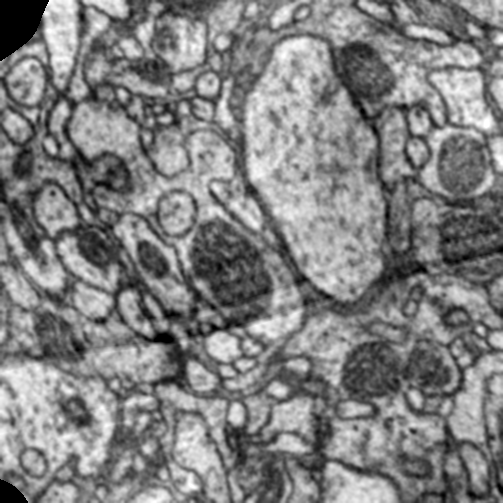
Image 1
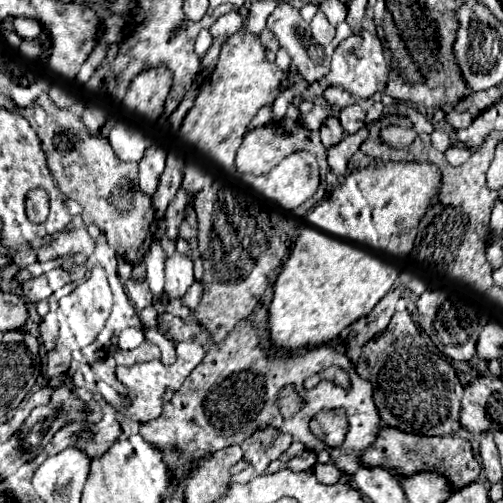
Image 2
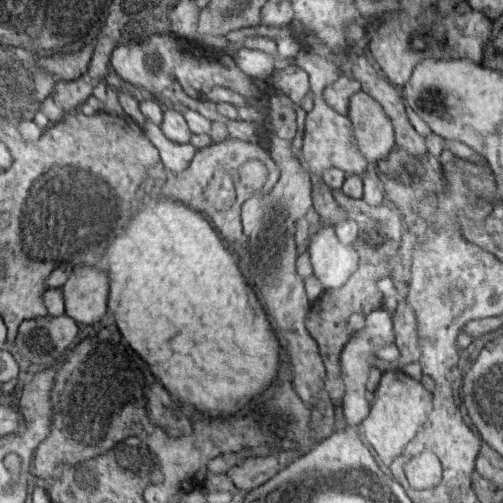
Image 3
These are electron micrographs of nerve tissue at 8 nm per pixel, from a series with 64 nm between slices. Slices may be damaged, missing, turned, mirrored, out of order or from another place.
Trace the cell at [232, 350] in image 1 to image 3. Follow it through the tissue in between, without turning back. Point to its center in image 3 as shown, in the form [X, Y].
[332, 263]

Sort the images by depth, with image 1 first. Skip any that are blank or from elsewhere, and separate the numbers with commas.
1, 2, 3

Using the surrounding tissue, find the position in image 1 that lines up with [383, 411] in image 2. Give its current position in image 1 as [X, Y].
[468, 277]

